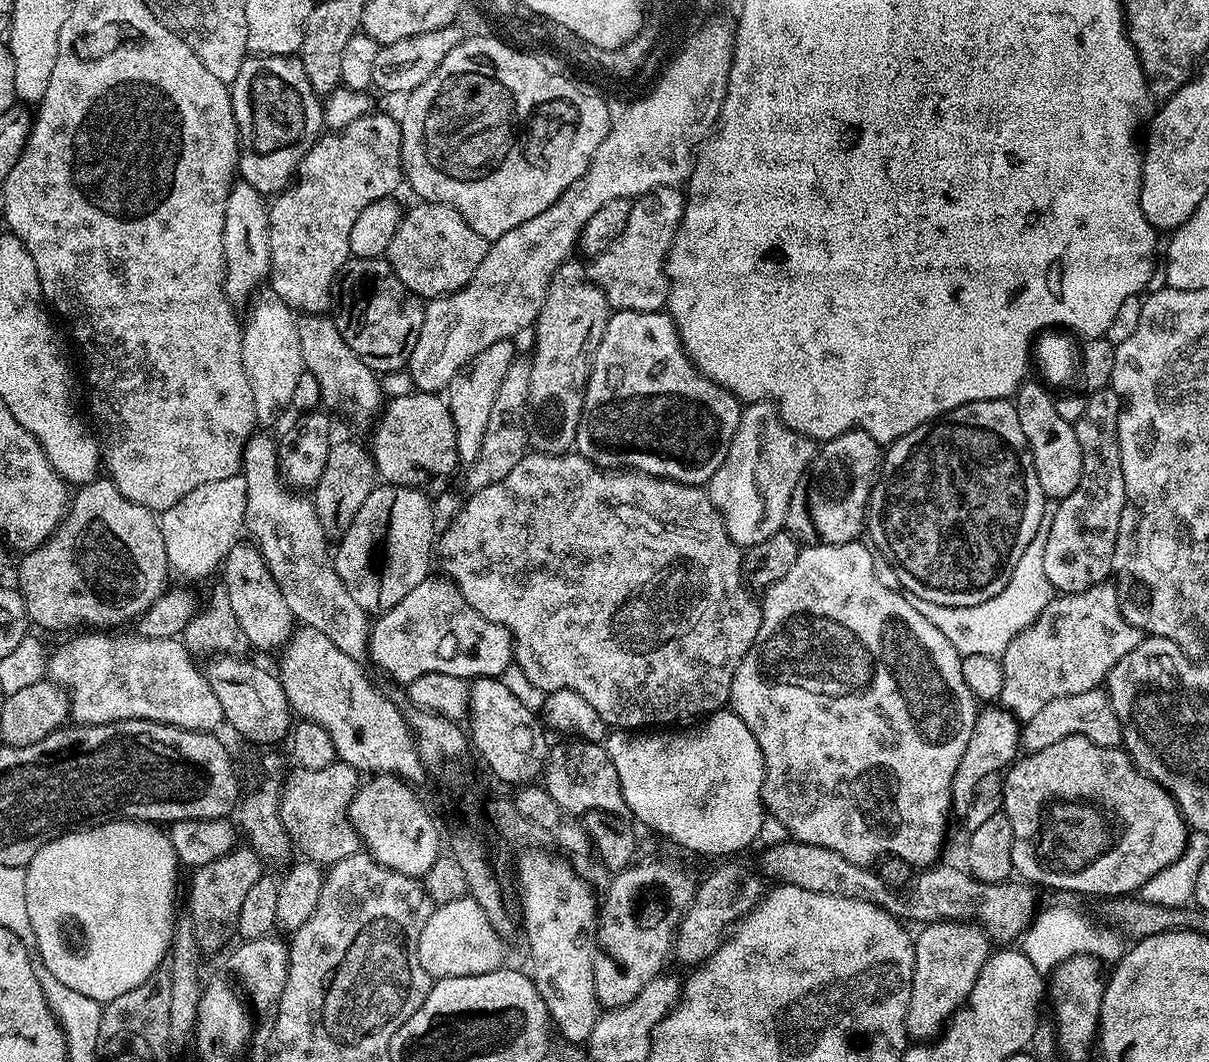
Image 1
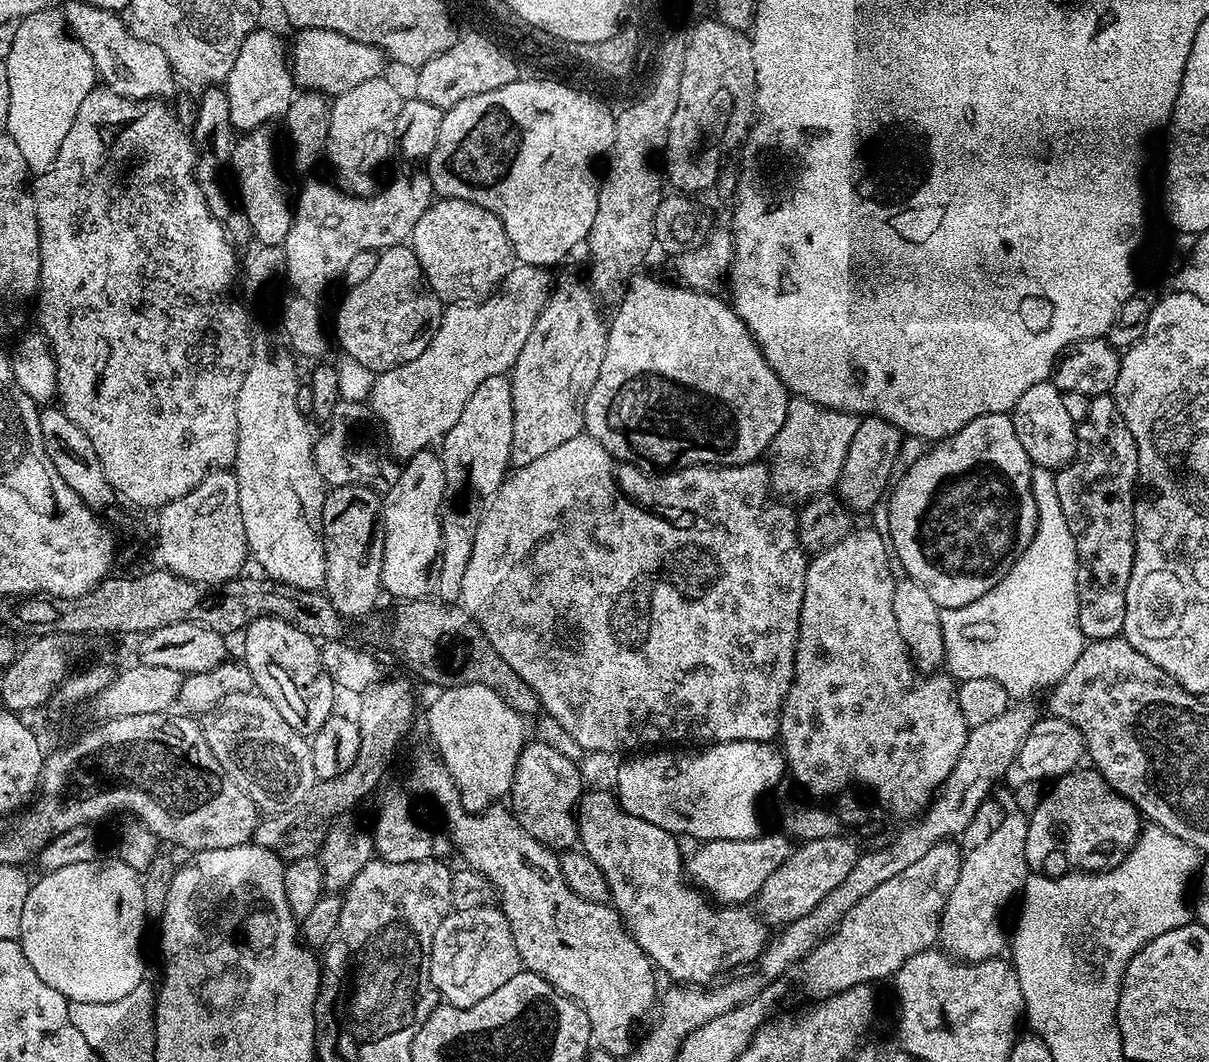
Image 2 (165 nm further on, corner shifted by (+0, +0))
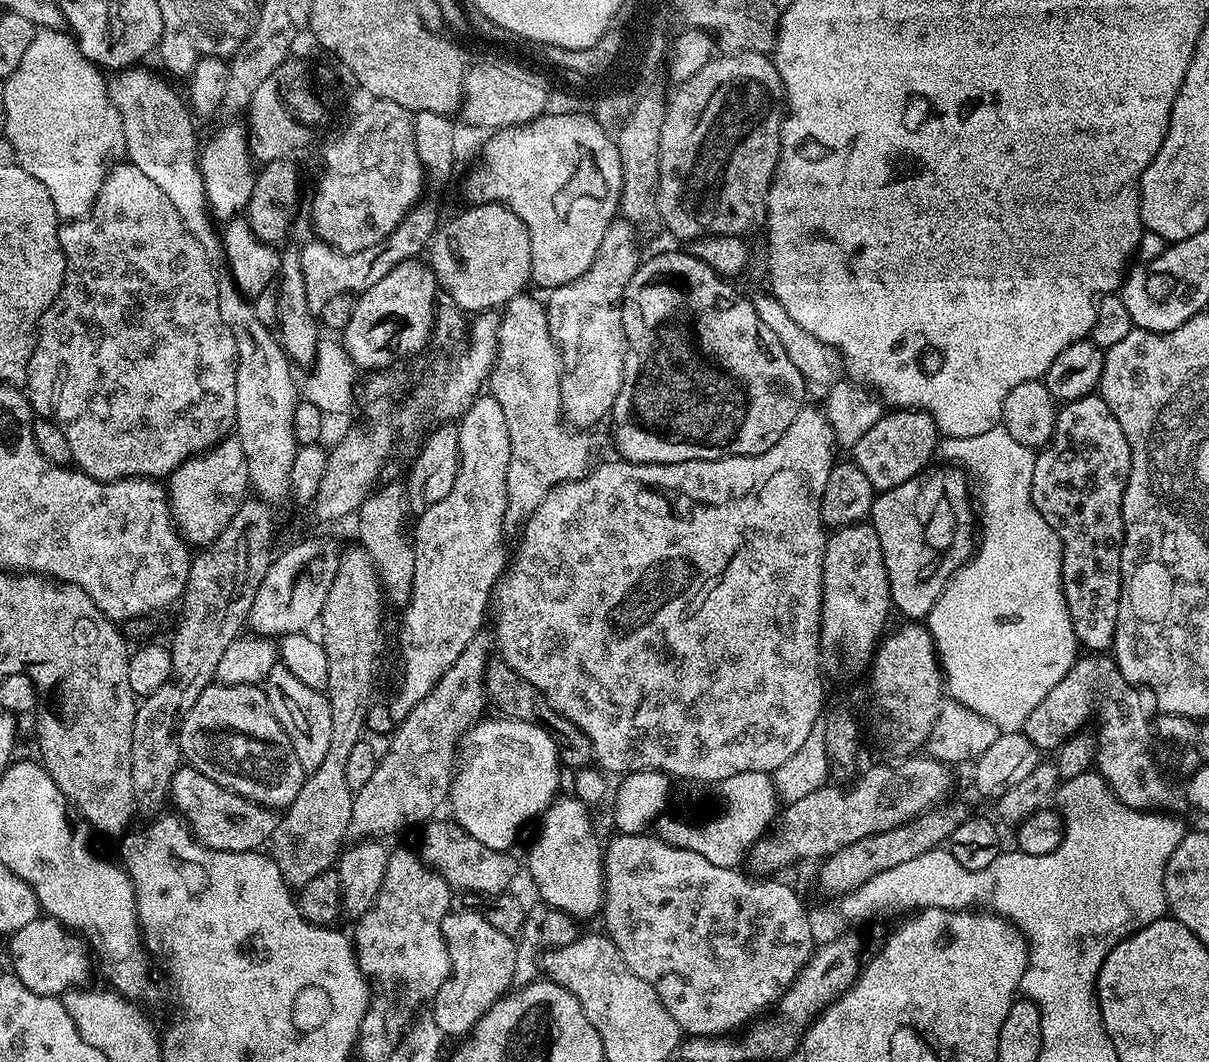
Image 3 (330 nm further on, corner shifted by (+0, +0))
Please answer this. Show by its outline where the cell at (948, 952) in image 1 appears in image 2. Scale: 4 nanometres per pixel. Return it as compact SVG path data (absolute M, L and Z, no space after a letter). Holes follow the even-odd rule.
M1005 811L1002 822L982 846L974 846L963 853L958 882L950 890L940 923L939 943L943 951L960 962L990 960L1009 947L1010 936L1004 933L1004 915L1012 904L1012 895L1023 889L1030 875L1026 862L1026 834L1028 816Z

